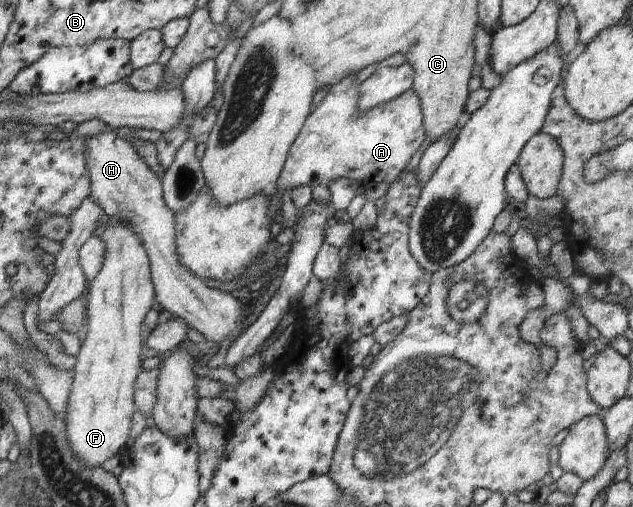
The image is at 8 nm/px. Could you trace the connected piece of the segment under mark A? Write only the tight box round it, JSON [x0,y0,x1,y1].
[267,74,426,220]

